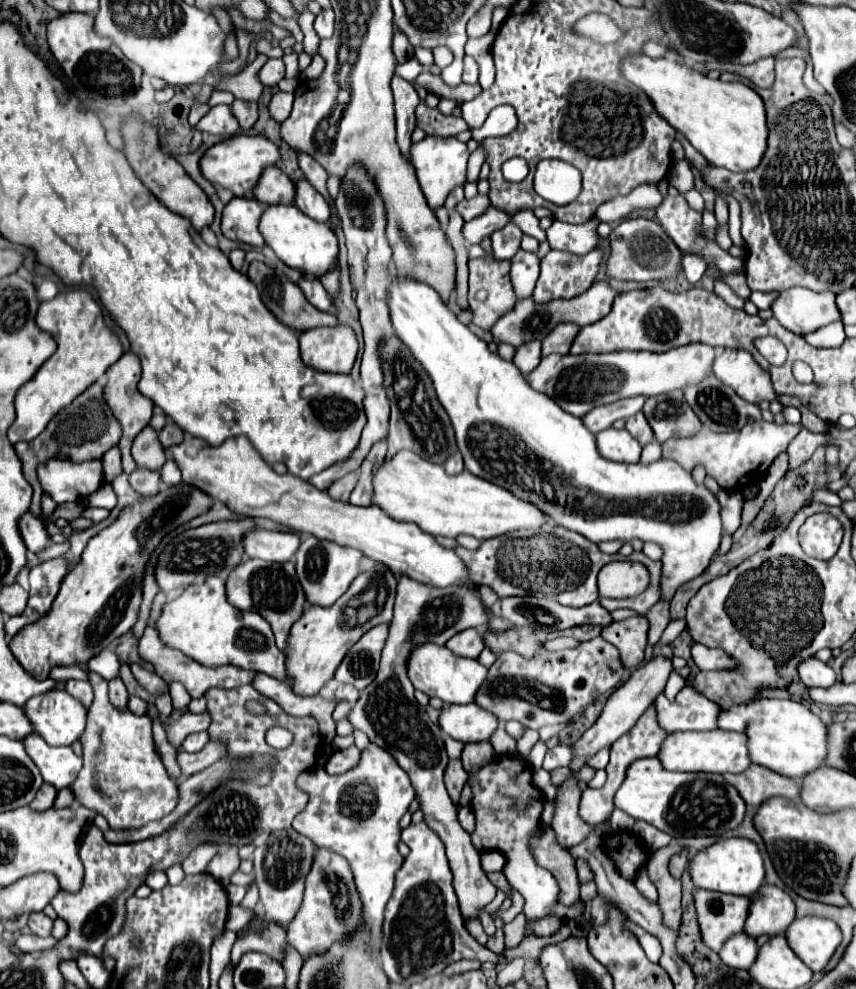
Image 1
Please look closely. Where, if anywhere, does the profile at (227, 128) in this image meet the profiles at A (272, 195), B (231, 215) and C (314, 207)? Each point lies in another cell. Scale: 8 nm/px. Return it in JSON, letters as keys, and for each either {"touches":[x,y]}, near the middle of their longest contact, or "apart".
{"A":"apart","B":"apart","C":"apart"}

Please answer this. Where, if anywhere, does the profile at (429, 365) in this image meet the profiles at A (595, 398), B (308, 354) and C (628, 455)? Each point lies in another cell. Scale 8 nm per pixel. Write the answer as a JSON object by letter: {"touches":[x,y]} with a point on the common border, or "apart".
{"A":{"touches":[551,399]},"B":"apart","C":{"touches":[611,459]}}

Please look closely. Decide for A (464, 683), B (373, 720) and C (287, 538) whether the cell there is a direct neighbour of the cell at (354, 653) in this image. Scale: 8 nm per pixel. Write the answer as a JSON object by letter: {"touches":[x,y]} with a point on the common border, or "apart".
{"A":"apart","B":{"touches":[374,679]},"C":"apart"}

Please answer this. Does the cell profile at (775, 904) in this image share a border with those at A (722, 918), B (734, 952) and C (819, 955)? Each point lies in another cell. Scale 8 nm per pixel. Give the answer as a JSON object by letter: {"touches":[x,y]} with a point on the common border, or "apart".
{"A":{"touches":[747,915]},"B":{"touches":[750,935]},"C":{"touches":[790,925]}}

